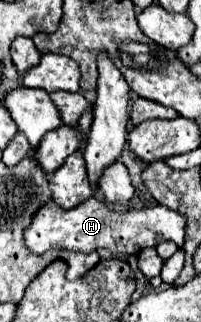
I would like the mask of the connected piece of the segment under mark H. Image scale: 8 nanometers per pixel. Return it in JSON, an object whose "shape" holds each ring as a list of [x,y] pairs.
{"shape":[[[90,197],[86,203],[66,211],[54,201],[48,201],[32,219],[32,225],[24,233],[26,247],[34,253],[44,253],[48,249],[68,249],[92,253],[98,247],[112,253],[136,255],[146,247],[156,247],[162,241],[174,241],[178,247],[184,243],[184,215],[156,205],[144,209],[128,209],[126,213],[112,211],[102,199]]]}

